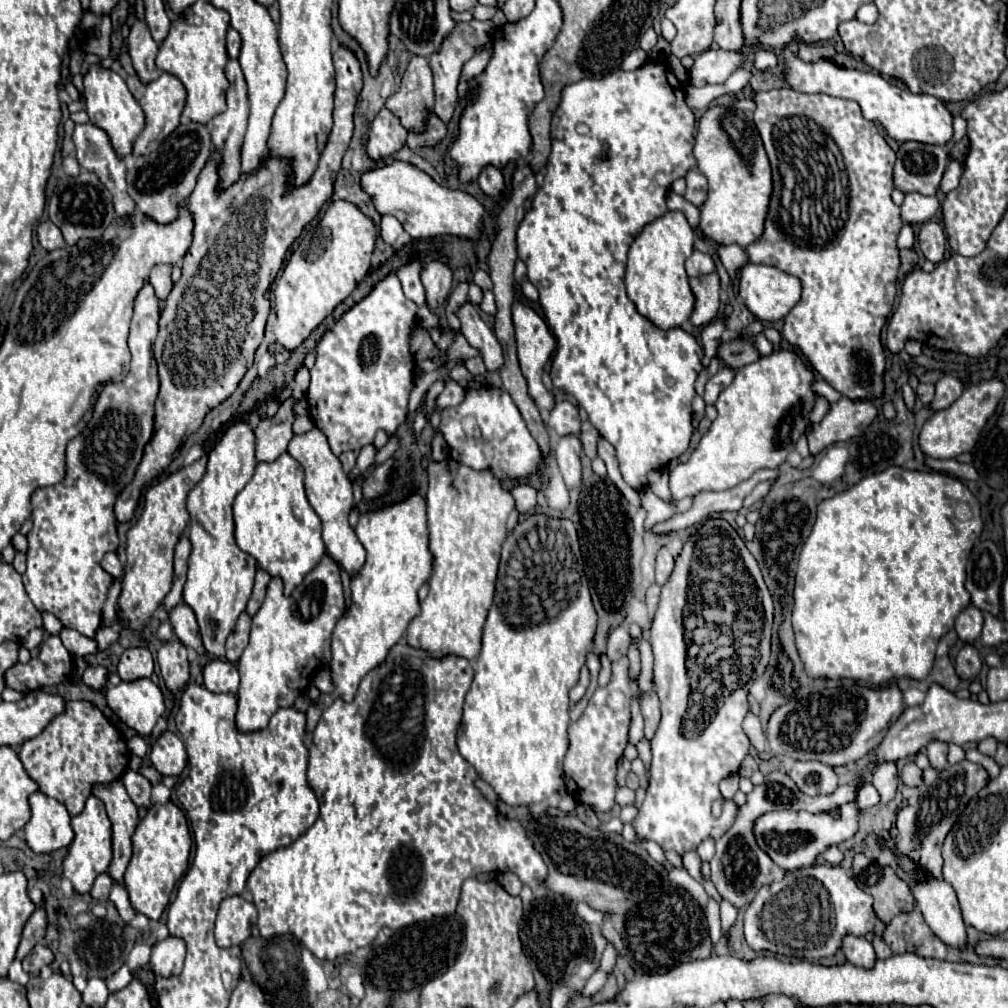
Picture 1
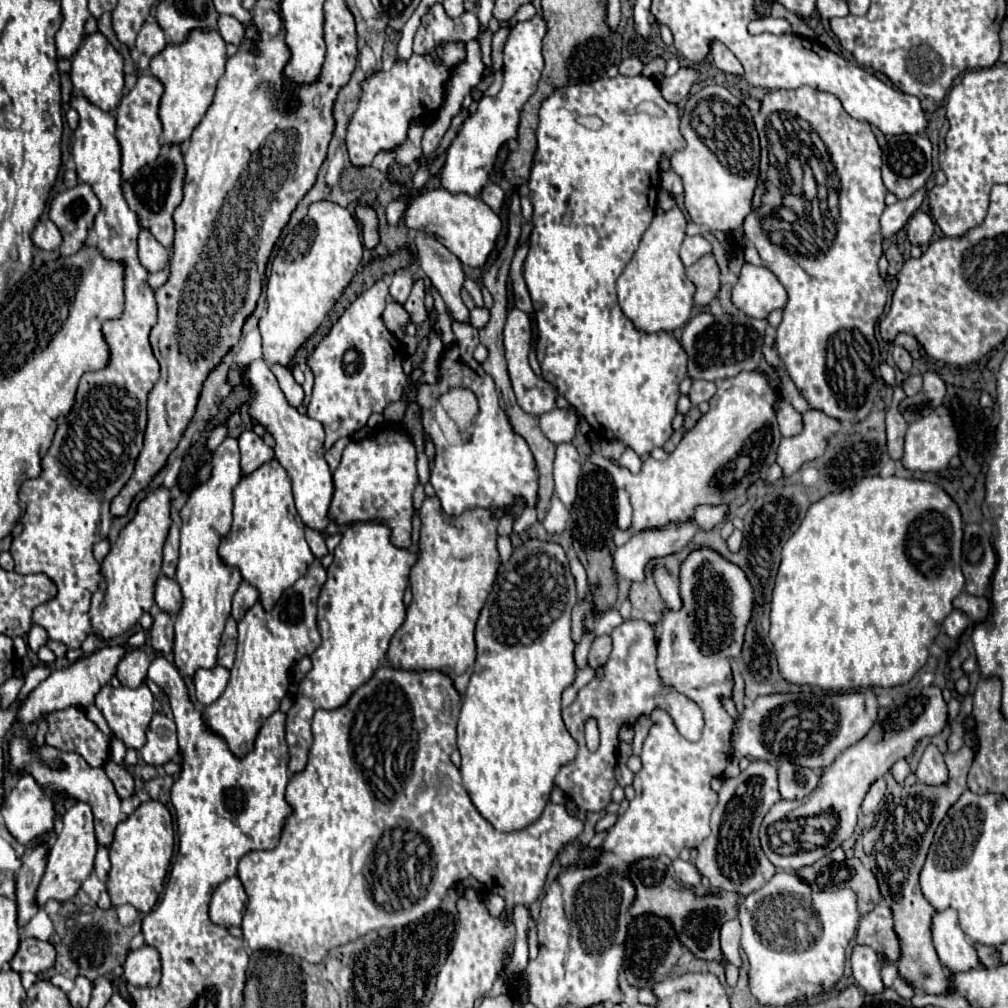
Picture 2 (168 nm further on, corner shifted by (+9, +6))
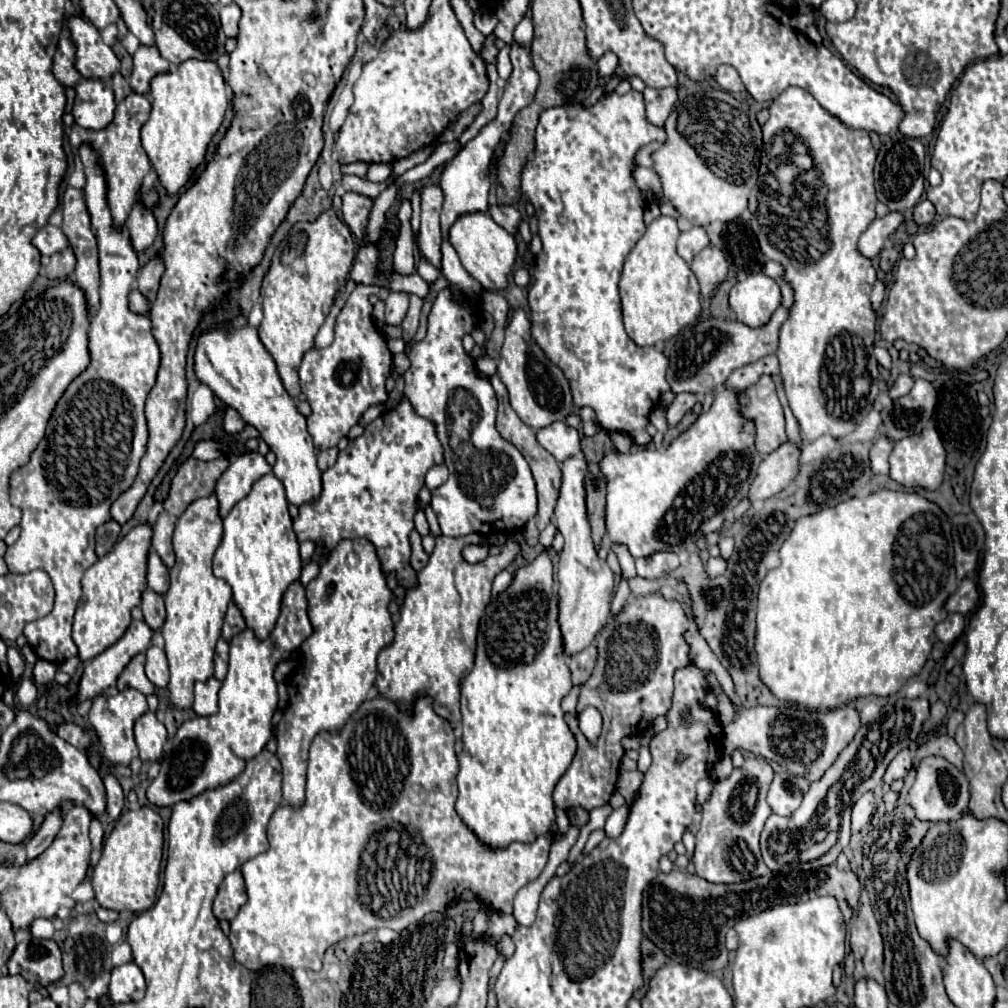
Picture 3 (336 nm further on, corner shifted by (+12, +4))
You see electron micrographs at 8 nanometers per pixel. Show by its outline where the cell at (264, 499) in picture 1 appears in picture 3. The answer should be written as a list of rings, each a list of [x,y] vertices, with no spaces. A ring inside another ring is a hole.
[[[274,473],[260,477],[250,495],[238,501],[224,517],[222,543],[214,553],[214,575],[232,587],[232,601],[240,609],[246,627],[264,641],[280,615],[282,595],[288,585],[300,579],[302,561],[298,540],[292,531],[288,501],[282,483]]]

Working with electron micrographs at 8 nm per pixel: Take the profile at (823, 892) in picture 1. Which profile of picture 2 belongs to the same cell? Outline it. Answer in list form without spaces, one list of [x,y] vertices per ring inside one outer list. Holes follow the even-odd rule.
[[[777,871],[761,889],[745,895],[739,899],[739,921],[743,927],[741,933],[741,945],[747,953],[749,959],[749,987],[751,993],[759,999],[761,1005],[787,1005],[793,1003],[795,999],[807,999],[811,995],[815,995],[817,991],[821,991],[823,987],[833,987],[833,983],[837,983],[837,979],[843,975],[843,967],[845,967],[845,949],[849,945],[849,941],[855,937],[857,931],[857,923],[859,923],[859,911],[857,911],[857,895],[851,889],[839,889],[839,891],[813,891],[809,883],[805,883],[805,879],[801,875],[797,875],[795,871]]]

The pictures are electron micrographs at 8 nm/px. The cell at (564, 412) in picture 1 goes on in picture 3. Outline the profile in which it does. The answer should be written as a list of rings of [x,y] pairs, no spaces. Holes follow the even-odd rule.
[[[552,423],[552,427],[544,427],[536,431],[538,443],[554,455],[558,463],[564,463],[572,455],[580,451],[580,435],[576,429],[568,427],[566,423]]]

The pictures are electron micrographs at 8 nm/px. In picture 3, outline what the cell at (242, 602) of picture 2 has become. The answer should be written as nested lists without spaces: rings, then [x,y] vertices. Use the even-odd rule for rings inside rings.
[[[234,603],[228,605],[228,611],[226,611],[226,619],[224,619],[224,627],[222,627],[222,639],[224,641],[232,641],[232,637],[236,637],[238,633],[242,633],[246,629],[246,623],[244,623],[244,617],[240,615],[238,607]]]

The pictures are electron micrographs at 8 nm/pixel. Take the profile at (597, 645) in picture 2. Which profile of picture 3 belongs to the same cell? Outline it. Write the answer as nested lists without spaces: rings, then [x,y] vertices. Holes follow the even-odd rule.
[[[594,645],[572,655],[570,661],[568,661],[568,667],[570,667],[570,673],[572,673],[572,683],[584,685],[588,681],[588,677],[592,675],[594,665],[596,665],[596,647]]]

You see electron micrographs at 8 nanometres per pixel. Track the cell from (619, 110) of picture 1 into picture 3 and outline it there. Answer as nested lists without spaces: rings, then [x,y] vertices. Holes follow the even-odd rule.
[[[630,91],[626,95],[618,95],[612,93],[608,97],[598,99],[598,103],[590,109],[584,109],[582,105],[568,105],[568,107],[554,107],[548,109],[540,115],[540,123],[536,129],[536,151],[534,157],[526,163],[524,173],[522,173],[522,193],[528,197],[528,201],[534,205],[536,209],[536,217],[538,217],[538,235],[542,239],[542,251],[536,255],[534,259],[534,269],[532,269],[532,283],[528,289],[528,301],[530,301],[530,319],[532,319],[532,337],[536,339],[536,343],[540,343],[540,347],[544,347],[544,353],[552,359],[552,363],[556,363],[564,375],[568,375],[570,387],[572,387],[572,395],[574,395],[574,403],[576,407],[592,407],[596,411],[598,423],[602,429],[606,431],[622,431],[628,433],[632,437],[632,441],[640,447],[646,447],[652,437],[646,431],[648,425],[648,417],[652,407],[658,403],[662,391],[668,391],[668,381],[666,381],[666,369],[668,369],[668,357],[658,351],[656,347],[638,347],[624,331],[622,325],[622,309],[620,309],[620,289],[618,289],[618,281],[622,275],[622,265],[626,255],[630,253],[630,249],[636,245],[636,241],[644,235],[646,225],[642,221],[642,213],[646,209],[646,203],[640,199],[640,189],[634,183],[634,153],[644,147],[650,141],[660,141],[664,143],[664,129],[660,127],[652,127],[646,119],[644,119],[644,99],[642,93],[638,91]]]

